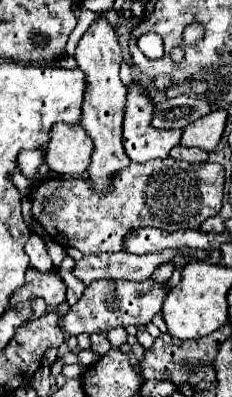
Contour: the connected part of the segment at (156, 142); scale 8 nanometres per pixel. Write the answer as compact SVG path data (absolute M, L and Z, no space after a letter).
M136 83L128 89L124 115L124 149L132 163L146 163L152 159L166 159L170 149L180 143L182 131L158 131L150 127L154 105L144 89Z

